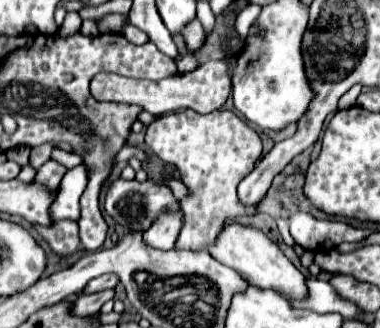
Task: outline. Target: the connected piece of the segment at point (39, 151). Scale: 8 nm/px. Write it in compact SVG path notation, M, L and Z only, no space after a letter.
M44 143L31 149L29 165L38 170L45 162L50 159L53 143Z

